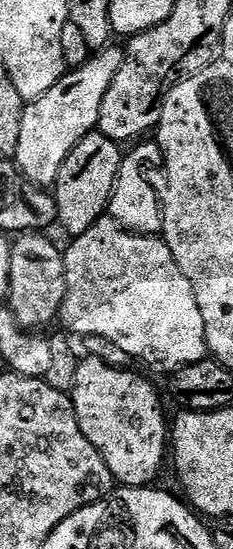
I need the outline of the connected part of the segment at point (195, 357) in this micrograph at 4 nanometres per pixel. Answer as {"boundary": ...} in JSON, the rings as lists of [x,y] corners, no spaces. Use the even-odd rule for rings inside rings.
{"boundary":[[[104,218],[98,220],[93,226],[89,226],[89,230],[85,230],[85,234],[74,237],[70,243],[71,245],[65,248],[63,257],[65,270],[67,271],[67,289],[65,290],[63,311],[61,313],[61,324],[68,328],[64,328],[68,333],[74,334],[79,338],[97,335],[99,338],[108,339],[114,345],[121,346],[121,350],[125,350],[125,354],[129,354],[132,361],[139,363],[140,360],[141,363],[148,364],[155,372],[174,374],[180,368],[208,359],[205,318],[201,318],[201,306],[197,306],[197,294],[193,294],[193,286],[189,282],[189,278],[185,278],[181,266],[173,258],[169,246],[162,238],[159,236],[138,236],[135,232],[126,232],[124,228],[119,227],[118,222],[115,220]]]}

